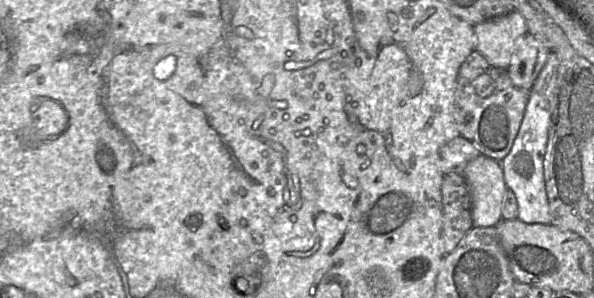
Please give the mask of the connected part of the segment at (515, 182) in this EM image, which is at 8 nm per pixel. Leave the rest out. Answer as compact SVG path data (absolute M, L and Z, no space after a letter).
M550 51L544 66L530 89L524 116L512 148L502 161L498 161L503 170L506 186L516 197L517 218L524 223L551 224L544 181L544 155L552 113L557 104L558 66L557 55Z

